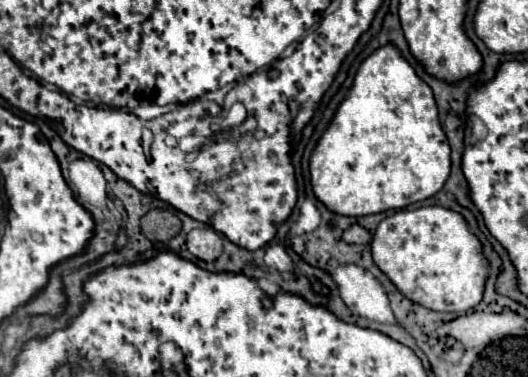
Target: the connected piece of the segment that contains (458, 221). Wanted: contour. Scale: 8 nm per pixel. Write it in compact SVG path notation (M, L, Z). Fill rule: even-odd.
M441 206L399 210L379 224L371 250L375 264L393 280L399 292L425 308L463 314L483 300L489 260L483 255L479 238L455 210ZM473 250L479 250L481 256L469 256Z

